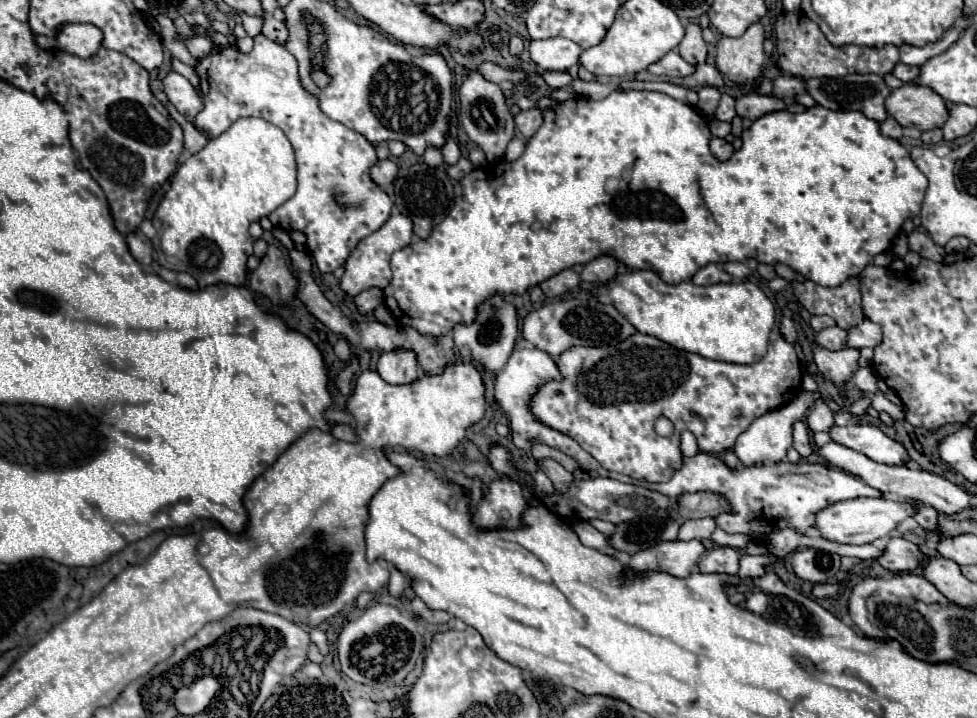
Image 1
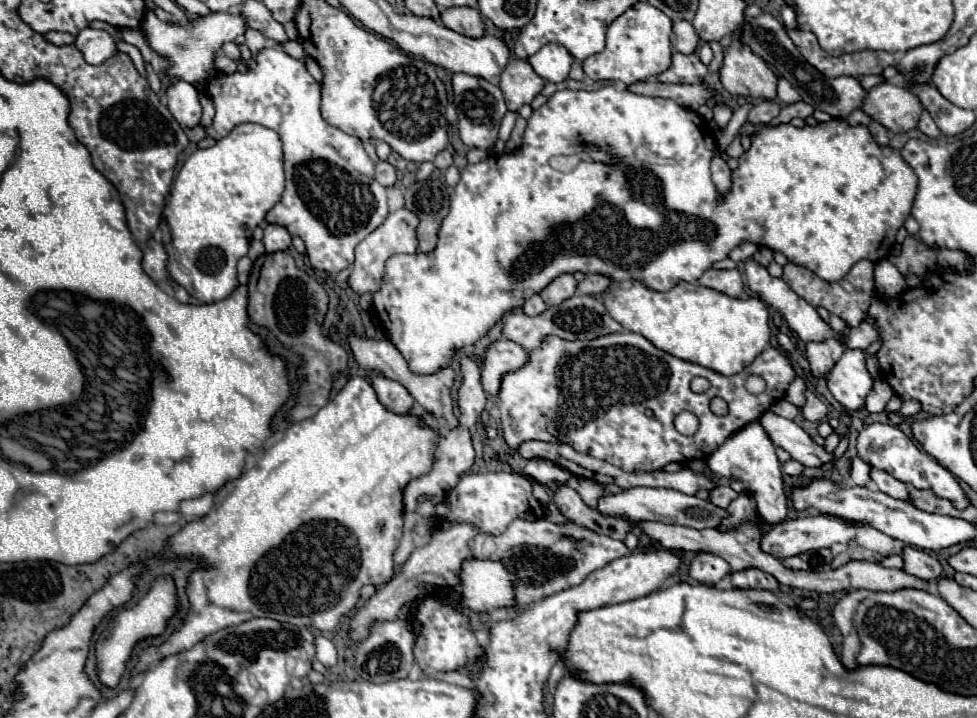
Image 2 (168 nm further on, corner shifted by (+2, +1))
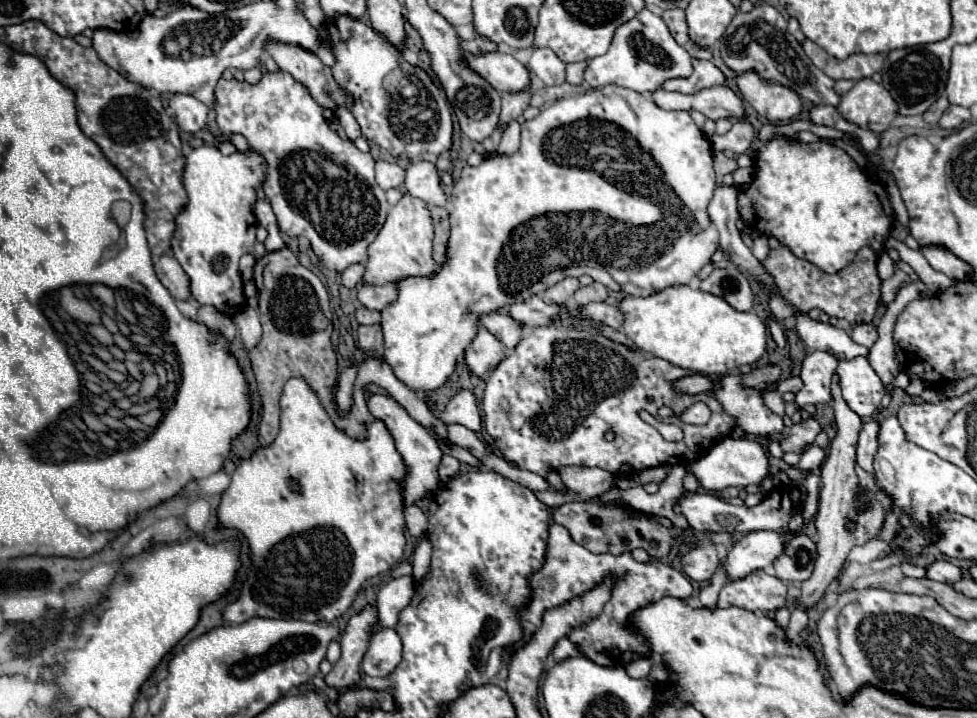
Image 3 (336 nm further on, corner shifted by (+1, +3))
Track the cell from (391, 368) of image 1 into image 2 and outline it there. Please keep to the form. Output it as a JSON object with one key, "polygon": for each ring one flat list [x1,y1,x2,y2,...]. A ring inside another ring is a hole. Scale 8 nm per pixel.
{"polygon":[[375,375,371,379,373,389,377,391,379,401,395,411,395,413,407,413,415,407,415,399,413,395,409,395,409,391,405,391,405,387,401,387,401,383,393,381,393,379,385,379,385,375]]}

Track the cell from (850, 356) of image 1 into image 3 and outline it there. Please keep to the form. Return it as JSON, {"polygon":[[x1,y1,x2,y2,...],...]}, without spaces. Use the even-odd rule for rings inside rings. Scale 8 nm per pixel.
{"polygon":[[854,357,850,361,840,361,836,373,840,375,840,387,848,407,860,417,874,417,886,391,868,359]]}

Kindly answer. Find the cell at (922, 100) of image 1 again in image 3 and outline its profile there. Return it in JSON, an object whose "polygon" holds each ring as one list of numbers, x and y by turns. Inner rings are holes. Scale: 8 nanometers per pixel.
{"polygon":[[872,79,856,81,854,87,840,97,836,109,842,117,846,117,846,121,874,133,886,131,896,119,894,99,880,83,874,83]]}

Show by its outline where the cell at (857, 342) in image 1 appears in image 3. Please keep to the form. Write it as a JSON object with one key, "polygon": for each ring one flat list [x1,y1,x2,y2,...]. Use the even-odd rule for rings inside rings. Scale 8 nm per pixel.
{"polygon":[[862,323,862,325,854,325,850,337,852,337,852,341,856,341,856,343,870,349,878,339,878,331,876,331,876,327,872,323]]}

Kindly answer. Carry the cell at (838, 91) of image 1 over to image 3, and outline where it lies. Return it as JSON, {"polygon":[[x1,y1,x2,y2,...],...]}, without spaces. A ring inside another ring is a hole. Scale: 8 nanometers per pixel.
{"polygon":[[766,3,758,5,750,13,738,11,718,43,720,55,724,63,738,75,746,71,754,71,766,83,784,85,796,91,802,99,810,99,816,105,818,103,838,105,840,97,832,89,834,79,830,79,826,73,822,73,818,67,810,63,802,45,788,33,786,27,788,27,788,21,772,5,766,5]]}

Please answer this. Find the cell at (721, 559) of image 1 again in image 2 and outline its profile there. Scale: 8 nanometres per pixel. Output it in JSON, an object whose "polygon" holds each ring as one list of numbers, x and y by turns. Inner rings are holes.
{"polygon":[[703,551,693,557,691,567,689,567,689,575,695,581,707,583,707,585,717,585,729,573,731,573,729,563,725,563,725,559,721,559,719,555,703,553]]}

